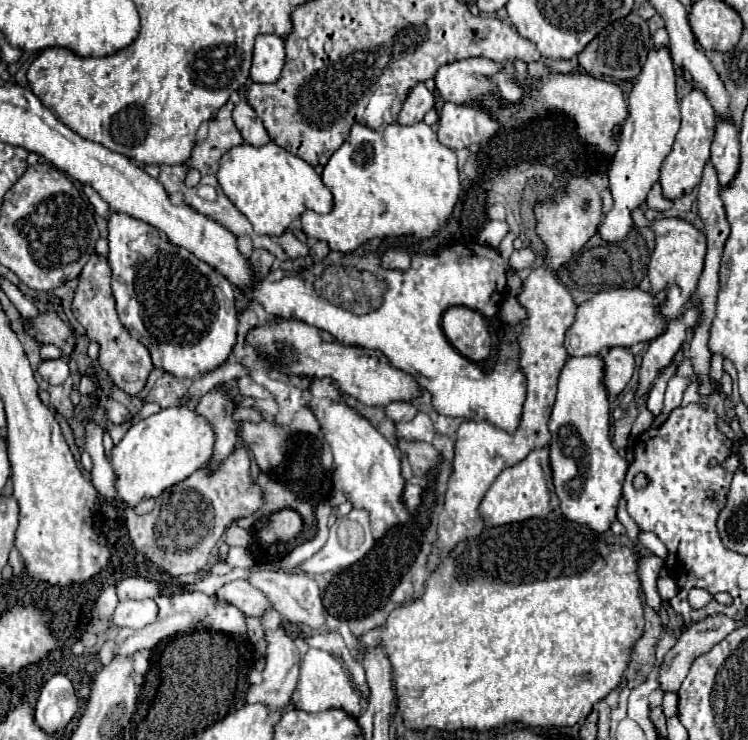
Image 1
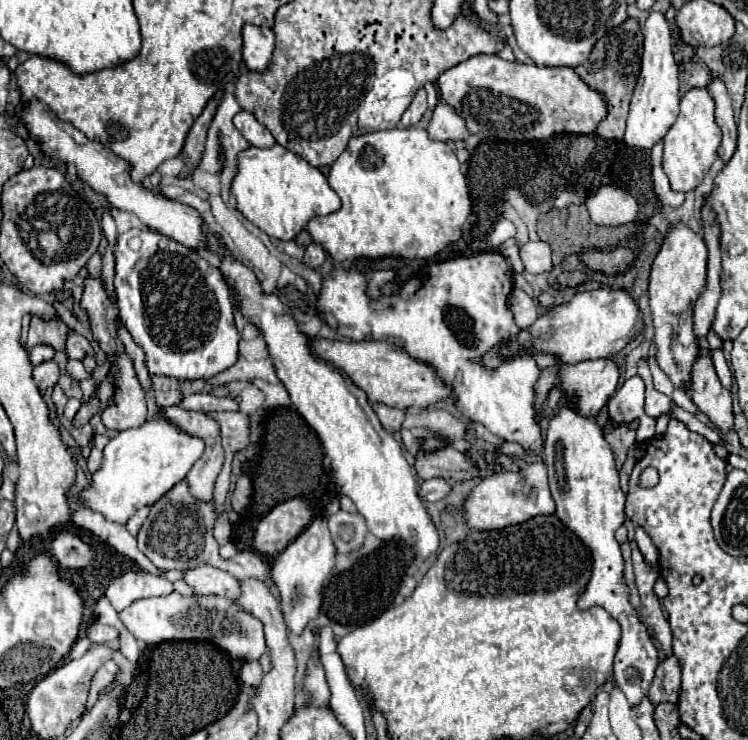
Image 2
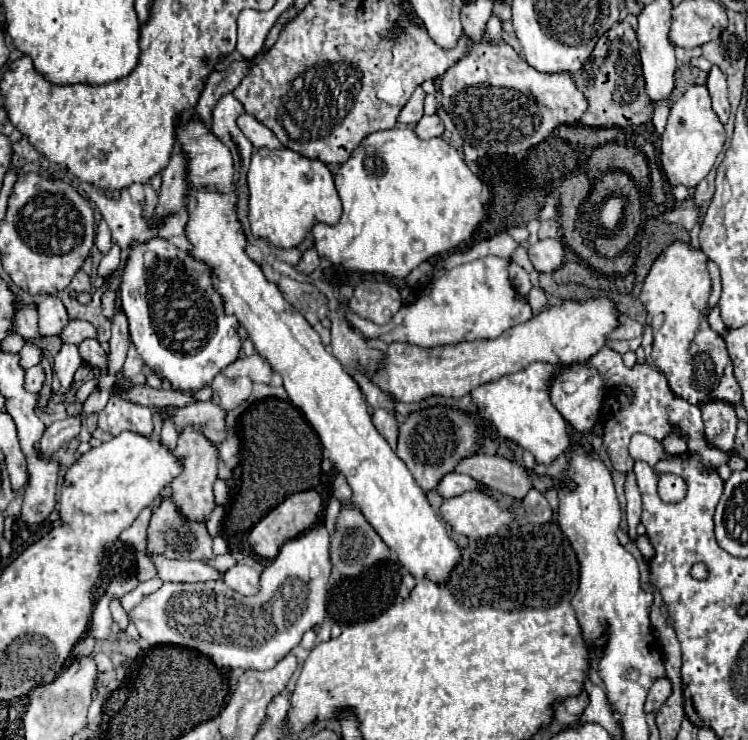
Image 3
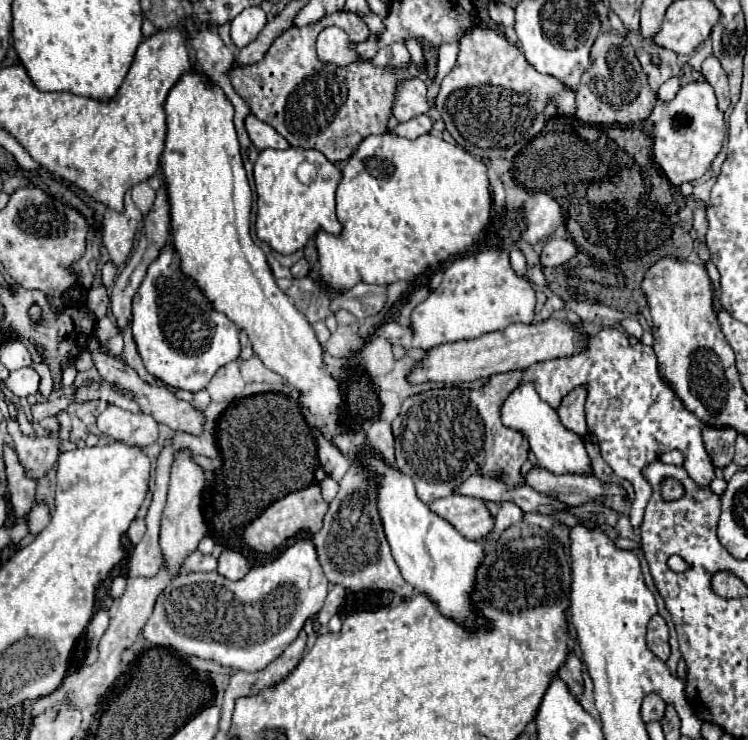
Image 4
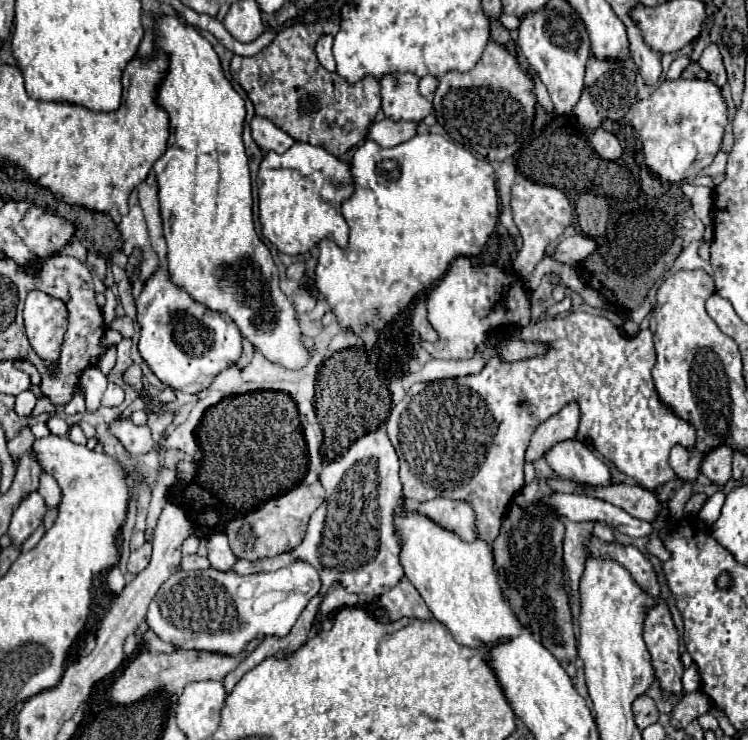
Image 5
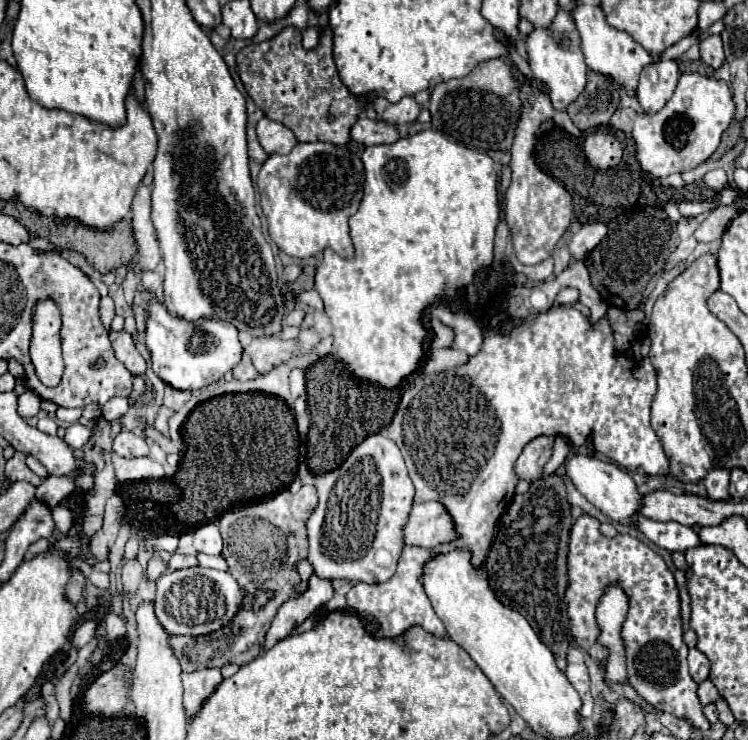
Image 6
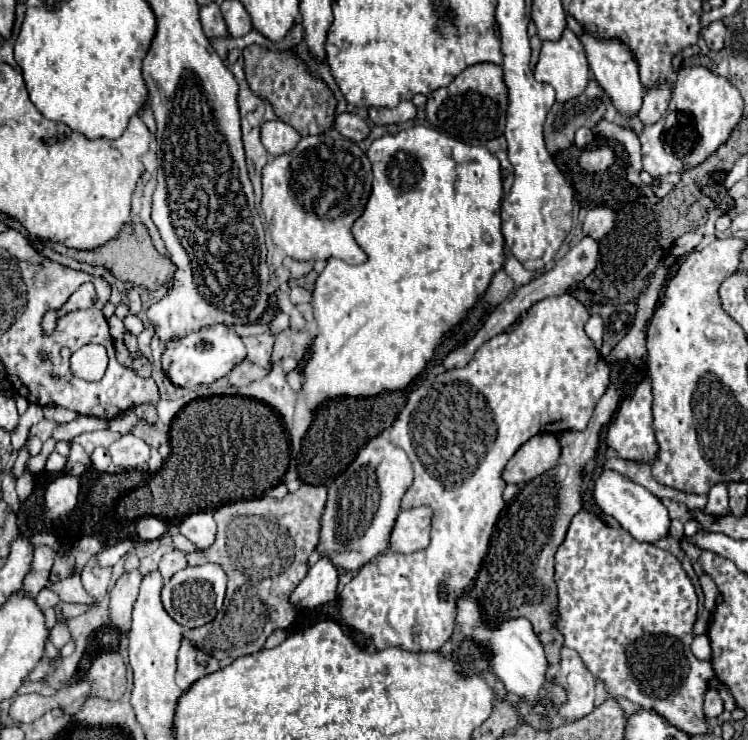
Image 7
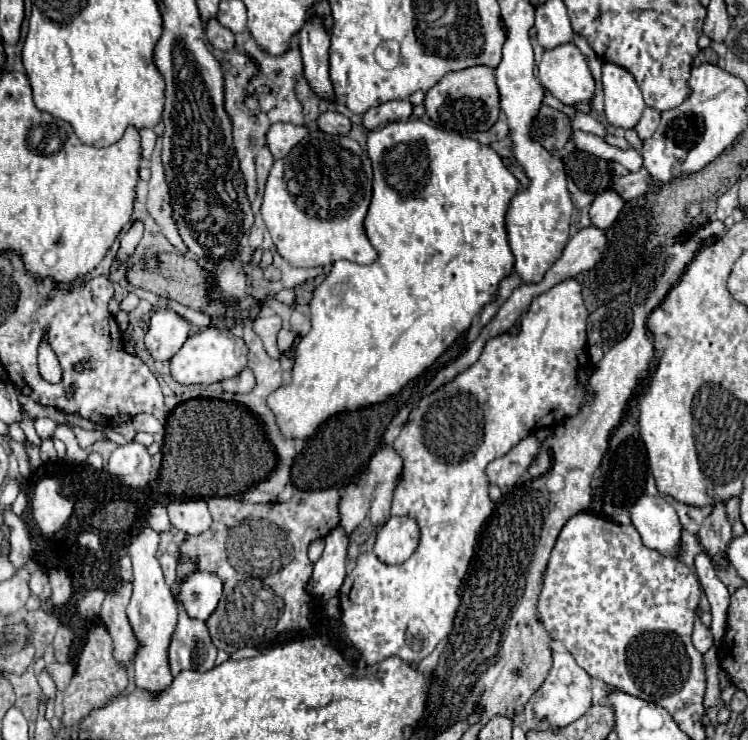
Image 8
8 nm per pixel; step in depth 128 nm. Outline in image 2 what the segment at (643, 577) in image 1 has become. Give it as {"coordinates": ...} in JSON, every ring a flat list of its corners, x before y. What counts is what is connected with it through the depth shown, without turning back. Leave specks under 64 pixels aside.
{"coordinates":[[640,526,636,528,636,540,638,540,638,548,646,556,646,560,650,560,650,564,658,566,658,550,654,548,654,544,652,544,650,536,646,534,646,530,640,528]]}

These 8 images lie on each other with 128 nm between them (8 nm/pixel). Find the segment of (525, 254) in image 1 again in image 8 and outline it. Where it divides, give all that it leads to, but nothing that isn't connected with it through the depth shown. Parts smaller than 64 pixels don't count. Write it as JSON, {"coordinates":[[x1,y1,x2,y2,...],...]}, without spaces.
{"coordinates":[[606,190,592,202,590,220,594,226,606,230,618,218,622,208,624,208,624,198,616,190]]}

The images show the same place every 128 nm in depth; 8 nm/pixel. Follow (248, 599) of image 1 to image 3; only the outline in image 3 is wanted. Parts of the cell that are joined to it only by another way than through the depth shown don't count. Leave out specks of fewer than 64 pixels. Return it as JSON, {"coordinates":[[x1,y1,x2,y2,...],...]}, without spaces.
{"coordinates":[[148,554,148,558,152,560,162,582,206,582,220,578,220,572,204,562,170,560,162,554]]}

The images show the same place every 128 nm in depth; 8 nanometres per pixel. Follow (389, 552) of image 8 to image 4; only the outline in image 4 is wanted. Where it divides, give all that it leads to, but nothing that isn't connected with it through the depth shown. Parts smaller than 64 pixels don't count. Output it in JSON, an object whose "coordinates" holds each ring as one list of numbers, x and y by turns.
{"coordinates":[[450,494,446,498,438,498,430,504,430,510,448,520,468,540,480,540,494,528,494,520,486,504,470,496]]}

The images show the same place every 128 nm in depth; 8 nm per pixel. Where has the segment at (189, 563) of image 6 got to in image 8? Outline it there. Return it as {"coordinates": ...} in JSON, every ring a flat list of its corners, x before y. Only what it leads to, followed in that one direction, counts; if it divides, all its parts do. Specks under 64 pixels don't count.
{"coordinates":[[162,554,160,556,160,566,162,566,162,572,164,572,164,578,166,578,166,584,168,586,174,586,176,582,176,556,172,554]]}

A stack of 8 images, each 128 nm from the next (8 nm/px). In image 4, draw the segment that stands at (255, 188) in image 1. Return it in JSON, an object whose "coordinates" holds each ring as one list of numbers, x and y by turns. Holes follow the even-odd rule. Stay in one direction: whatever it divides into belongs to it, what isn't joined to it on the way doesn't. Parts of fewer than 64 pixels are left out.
{"coordinates":[[288,148,288,150,264,150,260,152,254,164,254,182,258,196,258,218,256,218,256,234,264,240,272,250,280,254,294,254,302,250,310,238,316,236,318,230,328,234,340,234,342,224,336,218,336,186,342,174,322,152,306,150,306,148],[300,162,310,162,316,166,316,178,312,184,302,184,296,176,296,168]]}

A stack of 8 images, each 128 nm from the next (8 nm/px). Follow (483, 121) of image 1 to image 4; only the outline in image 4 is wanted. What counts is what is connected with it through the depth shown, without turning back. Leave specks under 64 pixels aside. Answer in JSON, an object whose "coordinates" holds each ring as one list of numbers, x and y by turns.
{"coordinates":[[422,114,422,116,416,116,416,118,408,120,408,122,400,122,396,128,392,128,388,132,396,134,396,136,402,136,402,138,412,138,414,140,422,134,428,134,430,130,432,130,432,120,426,114]]}

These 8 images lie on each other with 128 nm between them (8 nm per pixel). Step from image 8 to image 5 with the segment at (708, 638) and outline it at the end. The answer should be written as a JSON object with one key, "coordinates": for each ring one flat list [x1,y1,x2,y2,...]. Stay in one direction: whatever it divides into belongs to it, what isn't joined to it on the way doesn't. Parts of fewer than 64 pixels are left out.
{"coordinates":[[692,664,690,668,686,668,684,676,682,676,682,682,684,682,684,690,686,692,694,692,700,688,700,672,696,668,696,664]]}

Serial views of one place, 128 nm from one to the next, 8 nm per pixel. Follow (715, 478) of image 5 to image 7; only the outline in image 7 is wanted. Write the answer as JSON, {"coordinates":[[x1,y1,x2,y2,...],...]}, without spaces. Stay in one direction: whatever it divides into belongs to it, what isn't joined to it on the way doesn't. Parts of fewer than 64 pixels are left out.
{"coordinates":[[716,484,708,492,708,504,706,504,706,514,708,516,726,516,728,510,728,486,726,484]]}

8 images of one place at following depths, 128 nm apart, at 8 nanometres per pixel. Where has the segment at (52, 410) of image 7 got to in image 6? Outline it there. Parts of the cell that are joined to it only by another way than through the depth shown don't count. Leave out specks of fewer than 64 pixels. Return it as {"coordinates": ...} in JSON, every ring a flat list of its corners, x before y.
{"coordinates":[[58,408,56,410,56,418,64,420,64,422,70,422,70,424,76,422,80,416,82,416,80,408]]}

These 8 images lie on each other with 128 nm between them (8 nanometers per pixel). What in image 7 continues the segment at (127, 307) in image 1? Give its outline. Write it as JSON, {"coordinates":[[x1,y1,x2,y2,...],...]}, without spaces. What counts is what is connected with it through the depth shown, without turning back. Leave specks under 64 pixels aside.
{"coordinates":[[216,324,216,326,204,326,202,330,196,330,180,340,172,340,164,348,162,368,166,376,172,380,172,384,190,388,198,384,212,384,224,378,244,358,246,358,246,348,242,344,242,338,234,332,234,328]]}

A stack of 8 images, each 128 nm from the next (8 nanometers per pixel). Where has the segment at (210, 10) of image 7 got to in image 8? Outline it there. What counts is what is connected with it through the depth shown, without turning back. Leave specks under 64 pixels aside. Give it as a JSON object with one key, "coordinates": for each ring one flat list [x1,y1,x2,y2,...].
{"coordinates":[[212,18,212,20,208,22,208,26,206,26,206,36,208,36,210,44,212,44,216,50,228,52,228,50,234,48,234,34,232,34,228,28,220,26,220,22,218,22,216,18]]}

